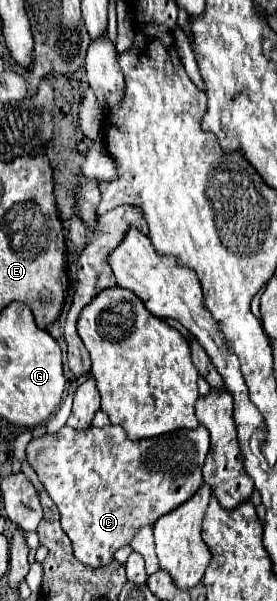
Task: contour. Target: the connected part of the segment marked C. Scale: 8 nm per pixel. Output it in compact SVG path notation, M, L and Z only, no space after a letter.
M202 424L196 430L176 430L138 442L130 442L122 426L92 426L86 430L72 430L70 426L64 426L56 434L32 438L26 446L26 460L38 474L38 480L42 482L48 496L54 500L60 512L62 528L72 540L74 556L80 562L98 568L110 564L114 552L120 546L130 544L138 528L154 524L160 516L178 508L196 494L196 490L202 486L202 464L206 460L208 446L210 434Z

